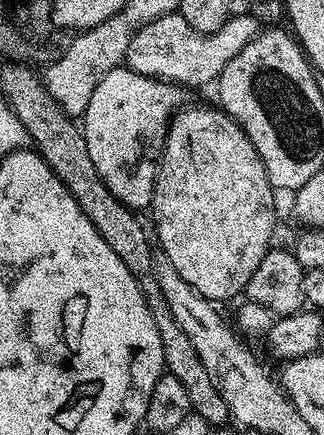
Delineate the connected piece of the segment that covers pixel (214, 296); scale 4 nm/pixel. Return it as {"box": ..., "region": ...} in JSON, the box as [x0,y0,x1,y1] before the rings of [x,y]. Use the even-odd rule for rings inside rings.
{"box":[149,105,277,303],"region":[[[195,105],[192,109],[184,107],[172,116],[171,126],[167,129],[167,141],[163,145],[163,155],[158,163],[159,174],[155,177],[155,194],[151,197],[149,209],[150,212],[155,212],[156,234],[154,233],[154,236],[157,238],[157,245],[162,256],[167,257],[169,263],[173,263],[177,275],[181,275],[181,279],[185,279],[189,287],[193,287],[208,301],[220,303],[219,301],[227,301],[230,297],[237,296],[238,293],[240,296],[246,290],[249,279],[253,279],[253,271],[257,271],[261,259],[265,259],[268,249],[272,248],[271,236],[275,233],[275,196],[277,193],[261,163],[261,155],[257,155],[253,143],[247,138],[243,128],[232,117],[227,116],[222,108],[214,108],[210,109],[207,105]]]}

